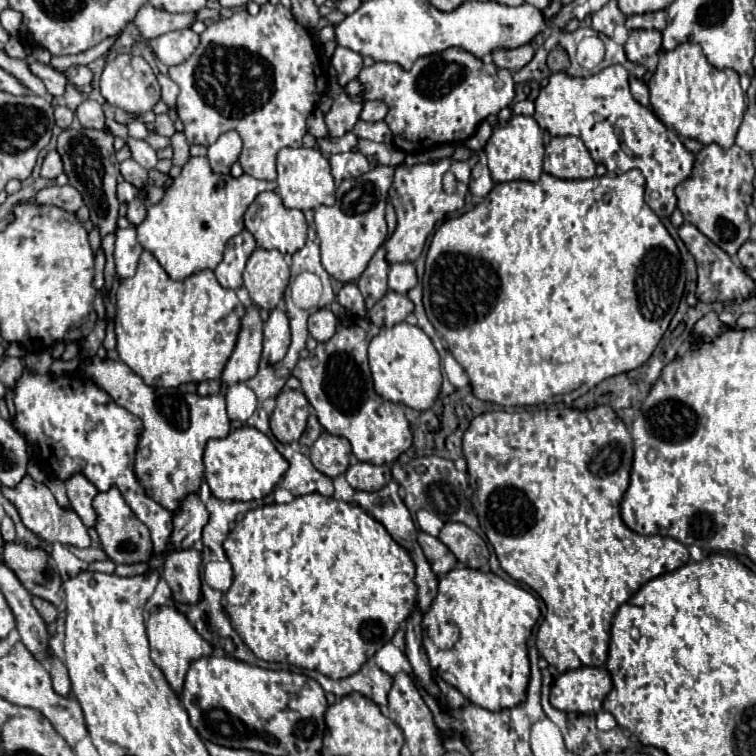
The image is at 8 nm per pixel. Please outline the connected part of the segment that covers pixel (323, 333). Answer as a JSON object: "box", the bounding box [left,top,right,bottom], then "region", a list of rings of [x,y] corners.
{"box":[308,307,336,343],"region":[[[328,307],[314,311],[308,319],[308,331],[318,343],[328,341],[336,331],[336,315]]]}

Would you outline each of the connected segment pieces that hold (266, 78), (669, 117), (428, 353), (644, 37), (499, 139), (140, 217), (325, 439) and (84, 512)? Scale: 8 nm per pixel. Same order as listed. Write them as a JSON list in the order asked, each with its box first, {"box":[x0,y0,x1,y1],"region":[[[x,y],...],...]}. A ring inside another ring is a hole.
[{"box":[170,3,328,179],"region":[[[266,3],[266,5],[260,7],[260,13],[256,17],[252,17],[248,11],[238,11],[232,17],[228,17],[228,19],[218,19],[218,21],[210,23],[206,27],[206,31],[200,35],[200,45],[196,47],[196,51],[184,63],[170,67],[170,79],[180,87],[180,95],[178,95],[176,107],[178,107],[178,115],[180,115],[182,123],[184,123],[184,133],[186,133],[186,137],[188,137],[190,143],[194,143],[194,145],[206,145],[208,147],[224,131],[232,131],[234,129],[234,131],[240,133],[240,137],[244,141],[244,147],[242,147],[242,153],[240,153],[240,159],[238,159],[238,163],[242,165],[244,173],[248,173],[248,175],[252,175],[256,179],[276,179],[276,155],[284,147],[302,147],[302,137],[306,135],[306,119],[314,111],[314,107],[318,105],[320,97],[326,93],[328,75],[318,65],[318,53],[314,49],[314,41],[312,41],[310,31],[304,29],[300,23],[296,23],[296,19],[290,13],[290,9],[286,9],[282,3],[278,3],[278,5]]]},{"box":[648,43,746,149],"region":[[[682,43],[674,51],[662,51],[658,57],[658,69],[648,81],[652,113],[684,139],[696,139],[704,145],[718,143],[726,149],[732,147],[746,113],[738,73],[732,69],[720,71],[712,67],[706,61],[702,47],[696,43]]]},{"box":[368,321,442,411],"region":[[[402,321],[394,327],[384,327],[370,341],[368,359],[374,389],[380,397],[420,411],[432,407],[442,385],[440,355],[432,345],[430,337],[418,325],[408,325],[406,321]]]},{"box":[624,31,662,63],"region":[[[630,31],[630,37],[624,45],[626,57],[634,63],[644,63],[646,57],[662,51],[662,33],[660,31]]]},{"box":[484,115,544,183],"region":[[[514,115],[510,121],[496,125],[492,135],[484,147],[490,175],[496,183],[504,181],[538,181],[542,175],[542,159],[544,159],[544,135],[538,123],[526,115]]]},{"box":[126,197,146,225],"region":[[[138,197],[128,205],[126,217],[130,219],[132,225],[138,225],[140,221],[144,221],[144,217],[146,217],[146,207],[144,207],[144,203],[142,203]]]},{"box":[310,431,350,477],"region":[[[322,431],[322,435],[316,439],[316,443],[310,447],[310,461],[312,465],[328,475],[328,477],[338,477],[342,475],[348,465],[350,465],[350,443],[344,437],[332,435],[328,431]]]},{"box":[66,473,98,527],"region":[[[80,473],[66,479],[66,493],[70,499],[70,507],[78,513],[86,527],[94,527],[96,513],[92,509],[92,499],[96,497],[98,489]]]}]

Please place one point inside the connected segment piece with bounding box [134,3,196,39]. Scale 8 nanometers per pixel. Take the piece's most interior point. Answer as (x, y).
(152, 23)

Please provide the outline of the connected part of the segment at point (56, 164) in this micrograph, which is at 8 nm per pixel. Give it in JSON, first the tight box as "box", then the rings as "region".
{"box":[40,151,62,179],"region":[[[50,151],[50,153],[44,157],[40,175],[42,175],[44,179],[56,179],[60,173],[62,173],[62,159],[60,159],[60,155],[58,155],[56,151]]]}

